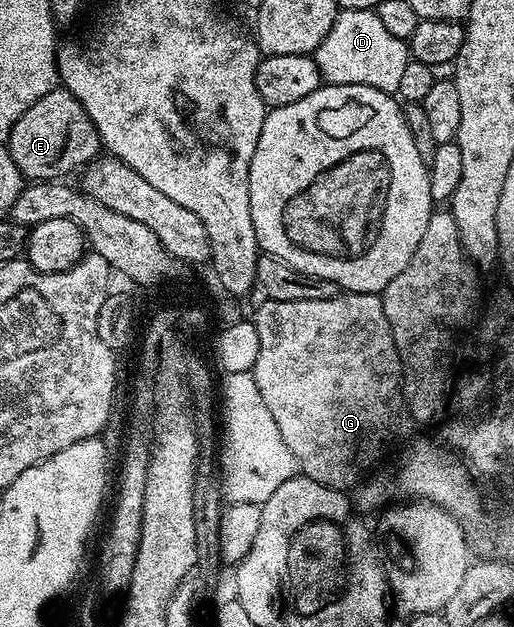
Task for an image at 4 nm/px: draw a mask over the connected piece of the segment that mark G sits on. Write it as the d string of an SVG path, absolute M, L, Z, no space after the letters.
M353 291L328 299L277 301L264 298L262 302L253 316L257 329L257 361L250 369L257 383L257 393L261 393L261 401L265 401L265 409L269 409L281 433L281 441L285 441L306 478L326 487L354 488L364 478L362 475L382 457L383 450L413 427L401 386L403 365L383 312L383 300L378 294Z

